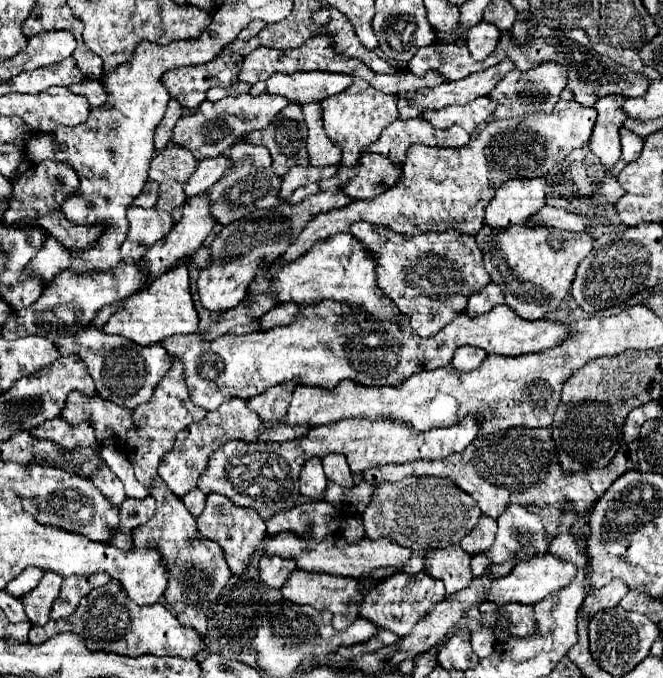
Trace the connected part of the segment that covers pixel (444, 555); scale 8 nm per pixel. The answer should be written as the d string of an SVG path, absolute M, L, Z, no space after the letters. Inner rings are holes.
M445 548L433 550L427 554L427 574L439 578L445 584L447 594L467 588L473 580L471 574L471 556L463 548ZM433 568L433 570L431 570Z

